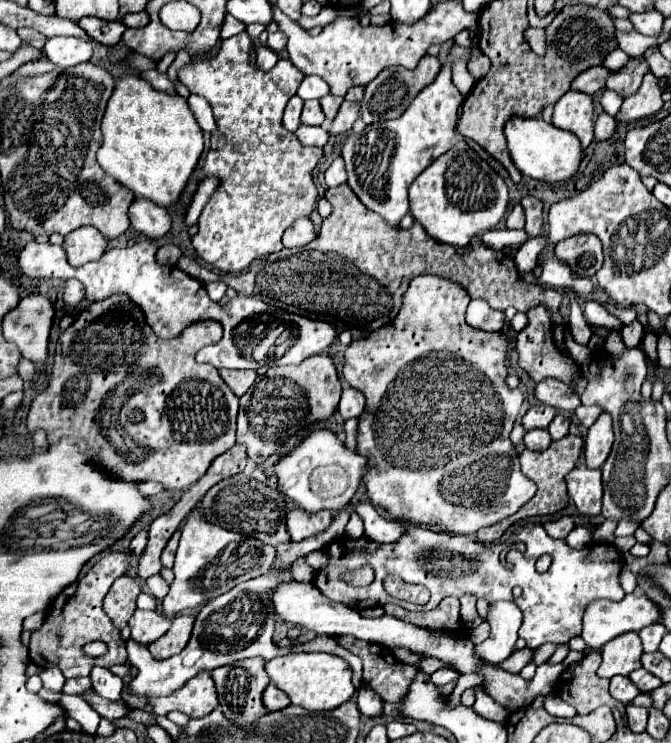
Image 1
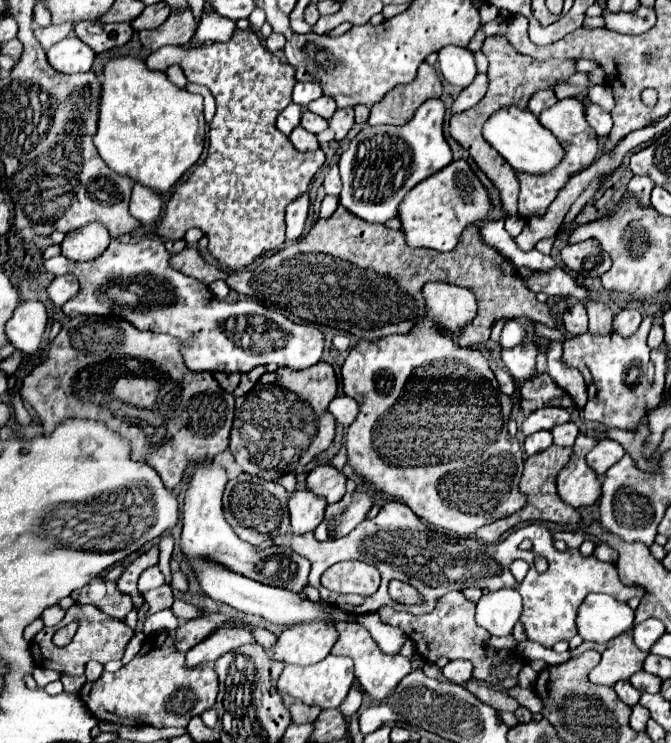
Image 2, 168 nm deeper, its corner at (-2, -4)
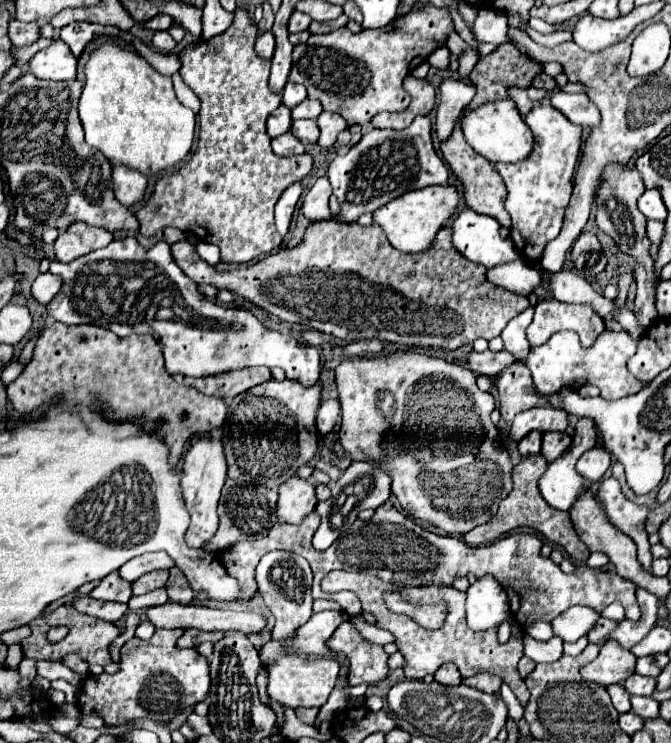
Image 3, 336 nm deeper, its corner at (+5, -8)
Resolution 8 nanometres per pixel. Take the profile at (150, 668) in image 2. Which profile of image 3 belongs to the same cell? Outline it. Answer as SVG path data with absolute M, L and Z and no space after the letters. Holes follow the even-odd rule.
M155 630L149 640L131 638L121 648L119 672L87 676L79 688L79 708L85 714L97 712L107 726L119 726L131 718L151 716L173 720L183 708L205 700L209 692L209 662L195 648L179 648L177 640L185 630Z

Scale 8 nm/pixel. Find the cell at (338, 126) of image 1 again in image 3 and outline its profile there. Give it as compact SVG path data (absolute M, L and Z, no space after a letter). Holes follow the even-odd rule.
M321 112L321 116L317 118L317 124L319 124L319 130L321 130L321 136L319 136L317 144L321 148L333 146L335 140L337 140L337 134L347 128L345 120L341 120L341 116L337 116L333 112Z

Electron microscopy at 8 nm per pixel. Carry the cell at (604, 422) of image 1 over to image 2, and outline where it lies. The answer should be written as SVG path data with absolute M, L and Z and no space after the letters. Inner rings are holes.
M602 438L602 440L598 440L598 444L588 452L586 460L588 460L588 466L590 466L598 476L602 476L602 474L604 474L610 466L614 466L622 456L624 456L624 448L622 448L616 440Z

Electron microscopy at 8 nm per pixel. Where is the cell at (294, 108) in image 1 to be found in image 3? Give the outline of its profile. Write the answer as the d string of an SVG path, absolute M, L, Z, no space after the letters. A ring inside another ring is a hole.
M281 104L281 106L267 118L267 134L269 134L271 138L277 138L277 136L289 132L289 128L291 128L291 110Z

